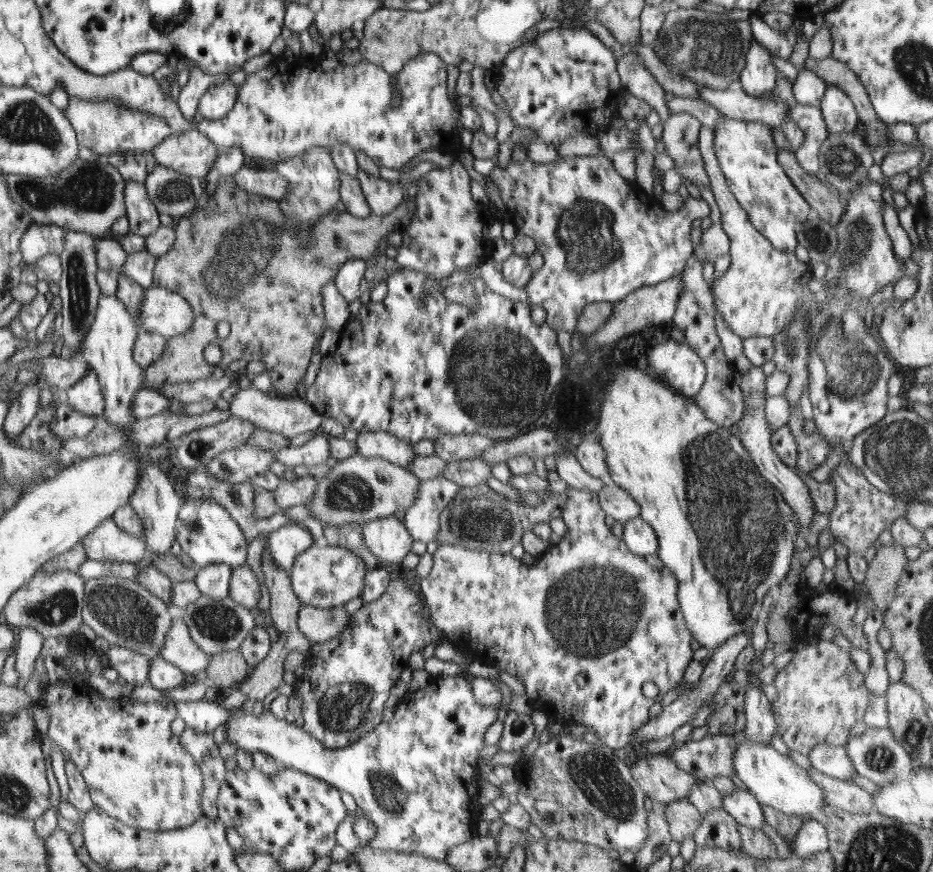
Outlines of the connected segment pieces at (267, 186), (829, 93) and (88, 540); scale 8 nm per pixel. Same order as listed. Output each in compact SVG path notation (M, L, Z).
M240 168L236 174L231 176L240 190L256 192L262 196L271 196L279 199L289 191L289 182L281 174L274 170L254 170L254 168Z
M828 86L820 107L829 134L860 131L860 122L855 106L840 88Z
M112 518L103 520L90 535L84 537L82 544L87 559L104 562L139 564L147 550L143 536L128 534Z

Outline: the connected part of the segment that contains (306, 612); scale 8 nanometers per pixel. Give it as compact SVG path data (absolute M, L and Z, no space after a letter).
M301 605L297 618L299 629L313 644L323 643L340 636L351 624L351 615L340 607L318 608Z

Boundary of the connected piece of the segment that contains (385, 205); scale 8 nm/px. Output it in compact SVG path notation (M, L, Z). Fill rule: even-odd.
M359 168L357 179L370 210L375 215L385 215L392 211L402 200L406 193L406 180L402 179L396 185L389 183L380 176L366 174Z

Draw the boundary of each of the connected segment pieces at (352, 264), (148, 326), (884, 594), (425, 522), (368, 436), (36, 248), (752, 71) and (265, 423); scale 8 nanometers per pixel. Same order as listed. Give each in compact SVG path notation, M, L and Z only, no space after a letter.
M354 259L345 262L334 278L335 286L340 296L348 303L359 300L364 290L366 260Z
M152 286L144 290L135 323L139 329L160 334L168 340L188 333L194 320L194 312L184 297L166 288Z
M896 543L882 545L865 574L865 586L871 594L875 608L884 612L887 602L895 596L901 574L906 570L908 559L904 547Z
M446 477L421 481L415 503L406 510L404 526L413 540L426 544L436 540L439 533L439 518L449 502L459 493L461 486Z
M360 432L355 442L361 455L380 457L402 466L409 466L418 455L412 441L402 440L389 432Z
M33 222L21 238L24 262L33 265L47 254L59 255L65 242L65 229L61 226Z
M754 39L739 78L745 92L751 97L760 98L765 92L775 90L776 71L765 45Z
M256 387L254 390L244 390L243 388L234 395L232 403L225 405L235 418L250 421L262 430L278 433L291 439L298 434L306 432L320 431L322 418L314 411L314 408L301 399L300 396L293 398L283 398L276 394L264 393Z

